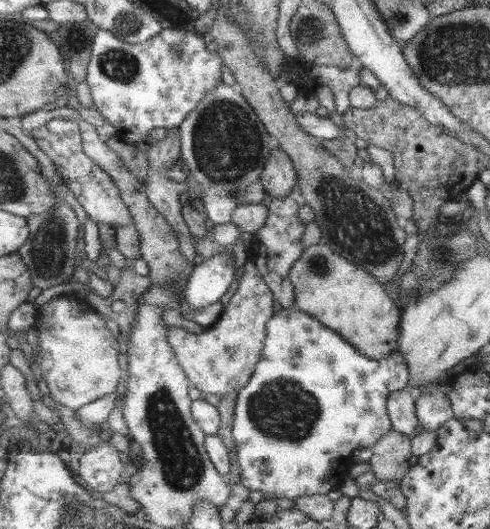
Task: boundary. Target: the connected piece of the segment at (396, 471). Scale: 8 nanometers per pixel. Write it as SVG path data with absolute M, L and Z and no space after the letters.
M393 428L373 448L374 456L371 459L372 469L376 478L380 480L404 480L409 464L409 456L413 449L413 442L407 433Z

